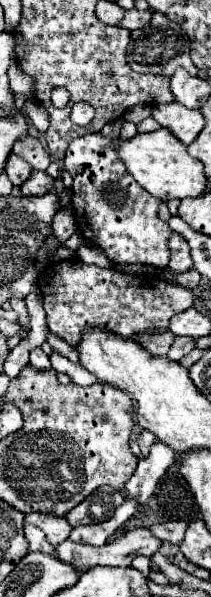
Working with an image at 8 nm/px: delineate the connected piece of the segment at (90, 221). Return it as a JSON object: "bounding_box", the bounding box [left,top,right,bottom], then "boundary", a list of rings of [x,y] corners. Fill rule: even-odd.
{"bounding_box":[63,133,171,269],"boundary":[[[95,133],[77,137],[77,139],[73,139],[73,143],[69,143],[63,165],[75,179],[71,201],[73,201],[73,211],[75,211],[75,219],[77,219],[81,237],[95,243],[99,249],[103,249],[103,253],[113,263],[145,263],[145,265],[165,269],[169,263],[167,241],[169,241],[171,229],[157,215],[159,199],[153,199],[153,195],[149,195],[129,175],[129,171],[125,171],[125,165],[121,163],[121,159],[117,159],[117,147],[113,147],[113,141],[103,135],[95,135]]]}

